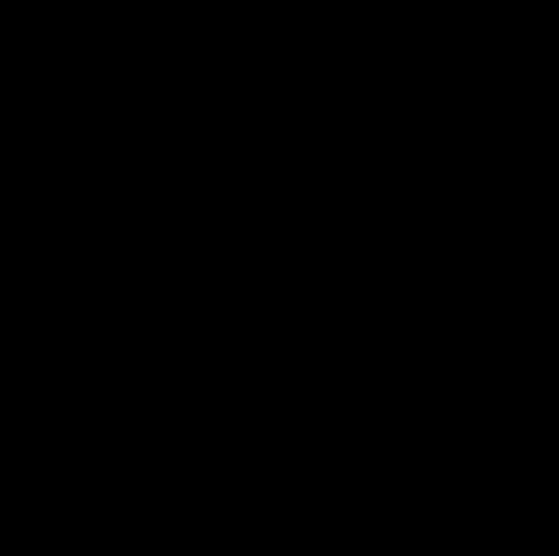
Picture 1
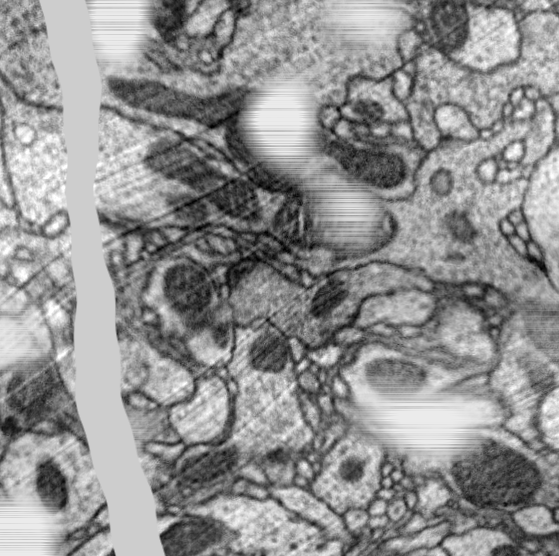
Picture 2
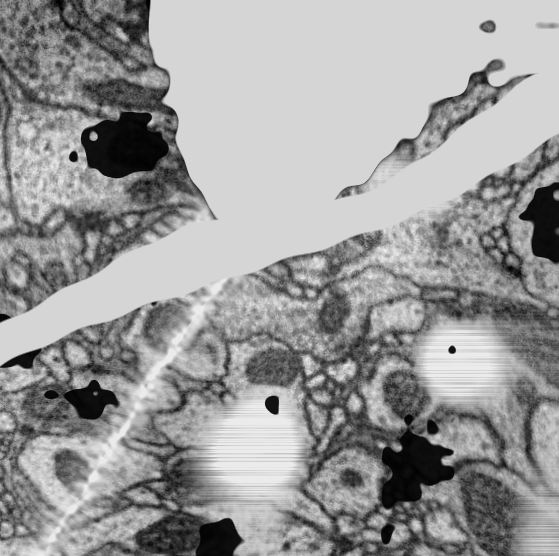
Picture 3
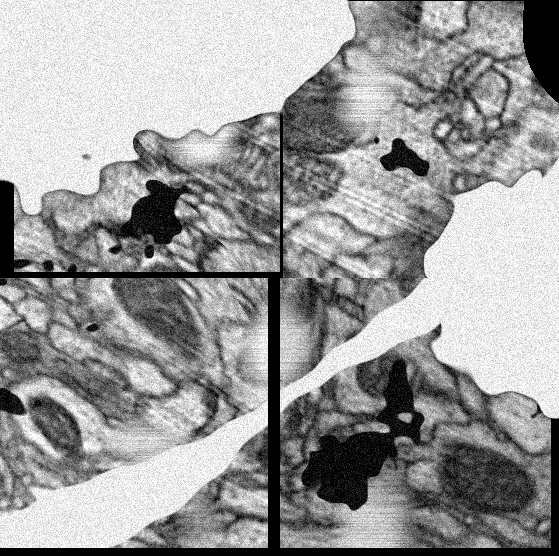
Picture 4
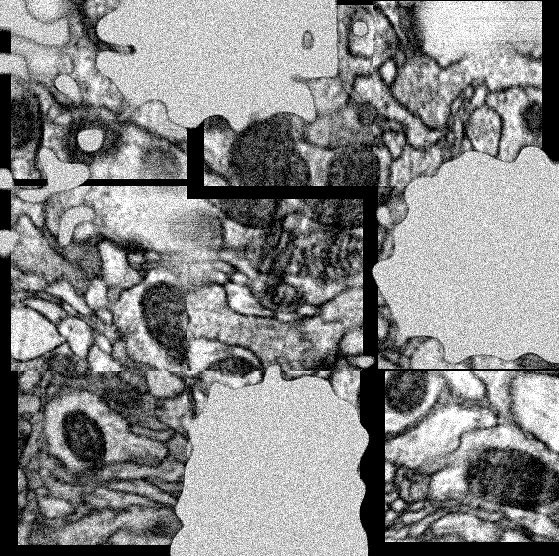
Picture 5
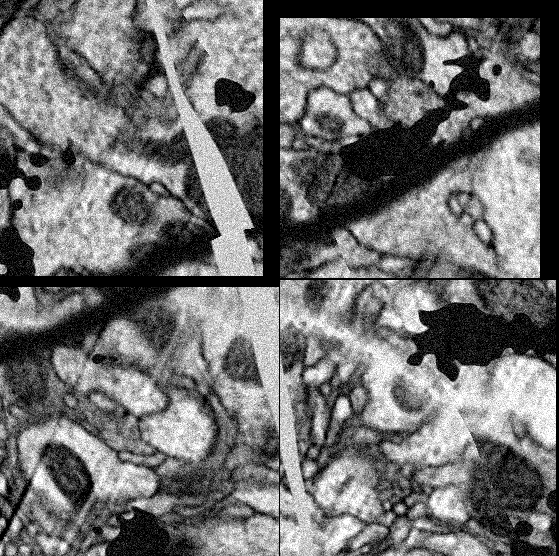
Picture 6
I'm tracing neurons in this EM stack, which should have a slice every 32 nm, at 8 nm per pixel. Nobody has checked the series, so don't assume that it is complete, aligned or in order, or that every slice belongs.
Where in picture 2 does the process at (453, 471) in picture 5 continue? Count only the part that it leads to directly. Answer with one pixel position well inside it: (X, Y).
(432, 495)

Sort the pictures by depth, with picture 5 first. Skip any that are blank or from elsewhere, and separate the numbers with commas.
5, 4, 6, 3, 2

